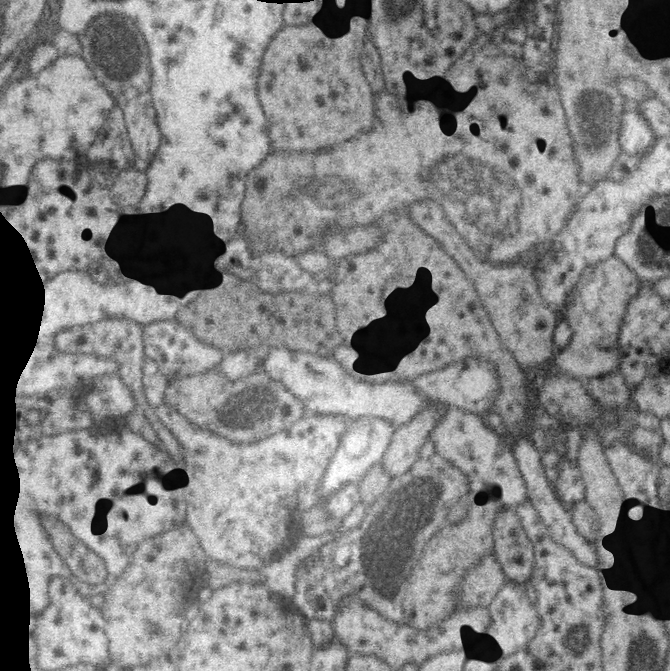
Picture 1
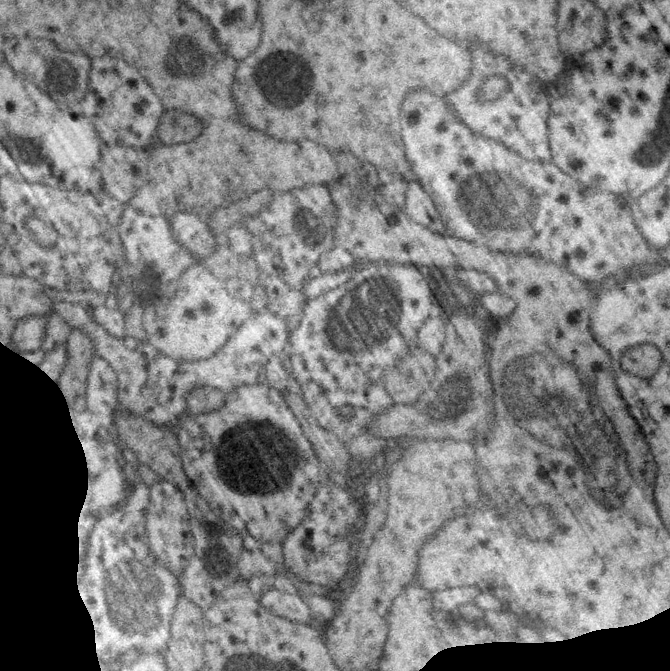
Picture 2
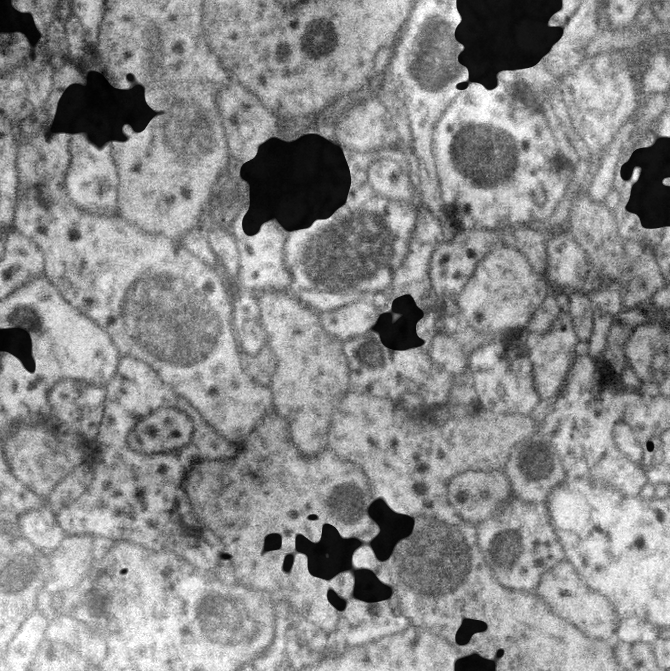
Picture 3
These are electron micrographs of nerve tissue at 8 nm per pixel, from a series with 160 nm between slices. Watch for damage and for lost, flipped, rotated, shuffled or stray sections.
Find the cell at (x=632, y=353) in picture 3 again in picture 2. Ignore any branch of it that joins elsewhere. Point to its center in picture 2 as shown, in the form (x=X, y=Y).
(x=28, y=334)

